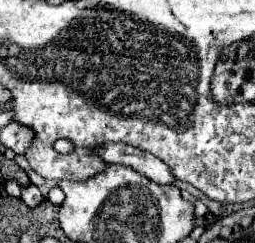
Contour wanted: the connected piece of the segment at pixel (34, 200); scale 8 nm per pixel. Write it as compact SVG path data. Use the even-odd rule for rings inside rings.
M28 185L28 187L22 187L22 197L20 197L28 207L36 207L40 201L42 201L42 193L38 191L38 187L34 185Z

